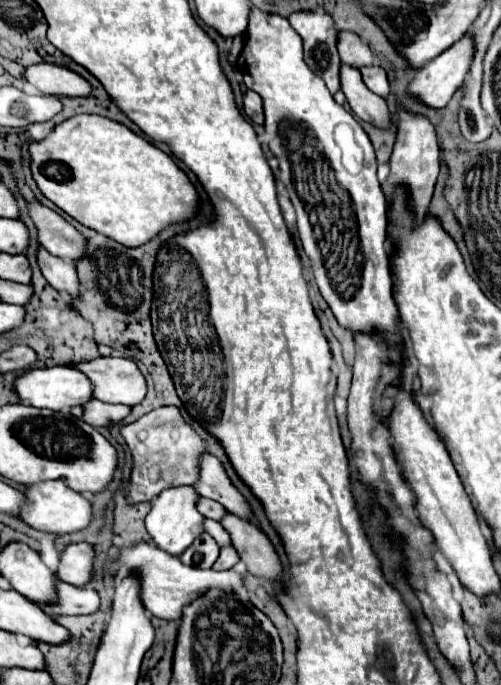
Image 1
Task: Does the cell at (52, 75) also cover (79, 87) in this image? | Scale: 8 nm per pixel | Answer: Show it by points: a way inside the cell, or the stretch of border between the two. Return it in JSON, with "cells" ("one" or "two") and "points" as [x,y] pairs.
{"cells":"one","points":[[66,86]]}

